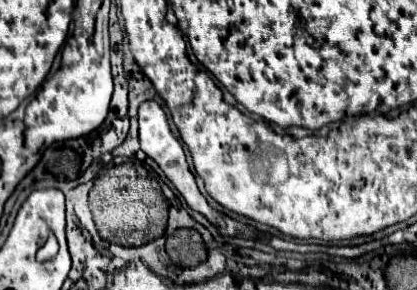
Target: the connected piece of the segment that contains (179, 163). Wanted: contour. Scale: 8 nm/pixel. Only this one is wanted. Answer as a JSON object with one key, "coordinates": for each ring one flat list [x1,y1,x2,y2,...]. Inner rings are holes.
{"coordinates":[[143,101,139,105,139,141,141,141,141,149,161,167,161,171,167,175,167,179,177,187,177,191,183,195,183,199,187,201,187,205,205,215,207,221,211,221,217,229,219,229,219,235,223,236,242,236,248,238,248,236,243,235,240,230,240,223,237,223,235,219,231,217,223,217,221,213,213,211,207,203,207,199,199,193,197,189,197,183,195,183,195,177,193,173,189,171,189,165,187,165,187,159,185,159,185,151,181,147,181,143,173,137,171,129,169,129,169,123,167,123,167,117,165,117,165,111,161,109,161,105,157,101]]}

